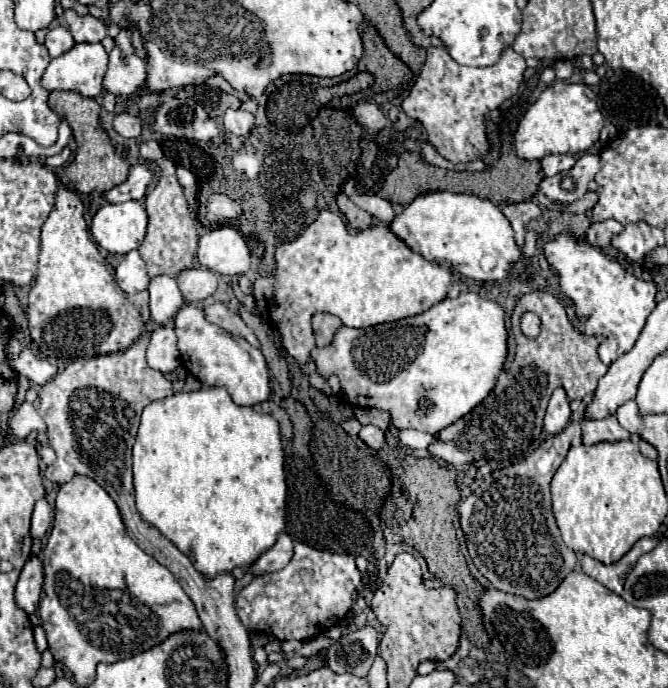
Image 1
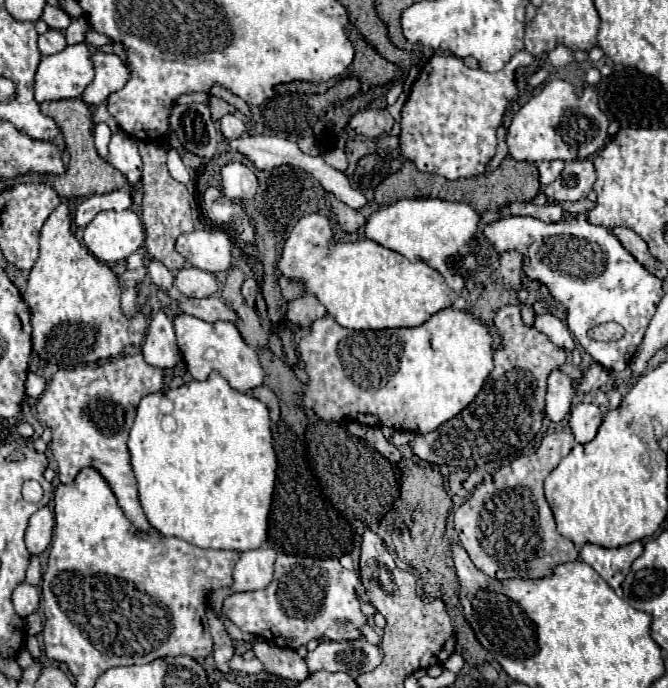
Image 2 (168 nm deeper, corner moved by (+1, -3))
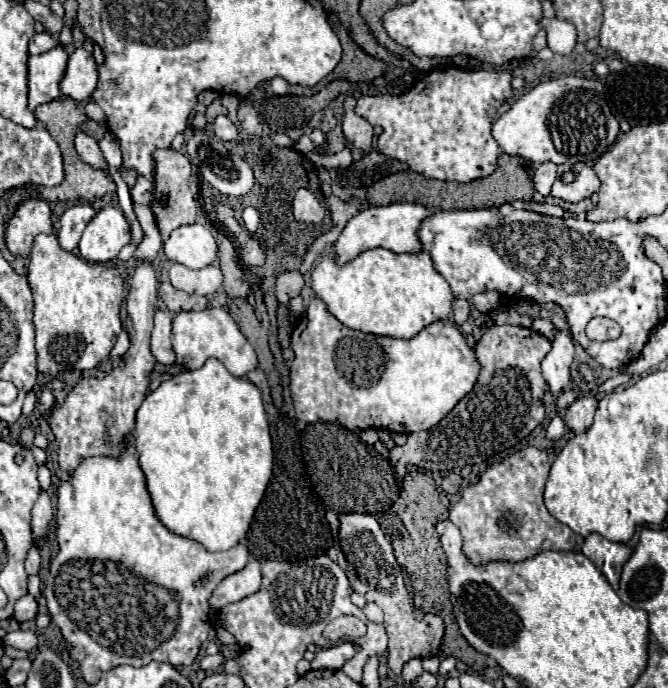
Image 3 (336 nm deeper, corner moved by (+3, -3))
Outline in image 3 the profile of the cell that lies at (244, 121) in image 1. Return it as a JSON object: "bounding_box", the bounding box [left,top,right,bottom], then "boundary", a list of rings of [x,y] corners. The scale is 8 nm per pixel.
{"bounding_box":[214,116,238,142],"boundary":[[[218,116],[214,122],[214,132],[216,138],[222,142],[232,142],[238,138],[238,128],[234,126],[234,122],[228,116]]]}

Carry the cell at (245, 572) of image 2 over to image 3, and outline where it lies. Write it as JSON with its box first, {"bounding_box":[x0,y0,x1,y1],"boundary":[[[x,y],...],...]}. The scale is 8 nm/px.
{"bounding_box":[210,560,262,610],"boundary":[[[250,560],[240,572],[234,572],[232,576],[226,576],[218,588],[214,590],[210,598],[212,610],[220,610],[226,604],[238,602],[254,592],[260,590],[262,582],[262,566],[258,560]]]}

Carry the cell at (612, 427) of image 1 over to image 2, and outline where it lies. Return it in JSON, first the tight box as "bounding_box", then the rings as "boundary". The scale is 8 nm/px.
{"bounding_box":[570,402,602,444],"boundary":[[[582,402],[572,406],[570,430],[576,436],[576,442],[580,444],[590,442],[596,436],[600,424],[602,424],[602,410],[596,404]]]}

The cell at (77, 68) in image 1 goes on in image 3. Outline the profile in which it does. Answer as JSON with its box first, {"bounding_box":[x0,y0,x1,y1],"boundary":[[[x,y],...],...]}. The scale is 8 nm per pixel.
{"bounding_box":[28,46,68,110],"boundary":[[[62,46],[50,52],[30,56],[28,60],[28,108],[34,110],[40,104],[56,100],[60,92],[60,80],[68,66],[68,50]]]}

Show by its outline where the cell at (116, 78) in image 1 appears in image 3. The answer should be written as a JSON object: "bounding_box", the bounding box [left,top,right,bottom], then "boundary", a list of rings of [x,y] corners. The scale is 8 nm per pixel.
{"bounding_box":[60,48,98,102],"boundary":[[[84,48],[74,50],[68,60],[66,76],[60,84],[62,94],[74,98],[76,102],[86,102],[96,90],[96,84],[98,84],[98,64],[94,62],[94,56]]]}

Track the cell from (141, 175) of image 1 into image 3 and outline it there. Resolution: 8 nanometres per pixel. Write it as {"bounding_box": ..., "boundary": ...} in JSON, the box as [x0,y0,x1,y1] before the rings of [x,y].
{"bounding_box":[58,204,98,252],"boundary":[[[76,204],[70,206],[62,218],[60,218],[60,230],[58,230],[58,242],[64,250],[74,252],[78,248],[78,240],[86,228],[86,224],[94,218],[98,210],[92,204]]]}

